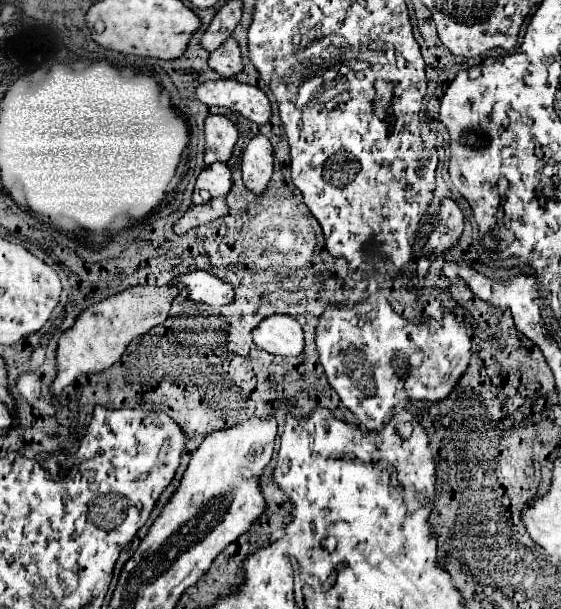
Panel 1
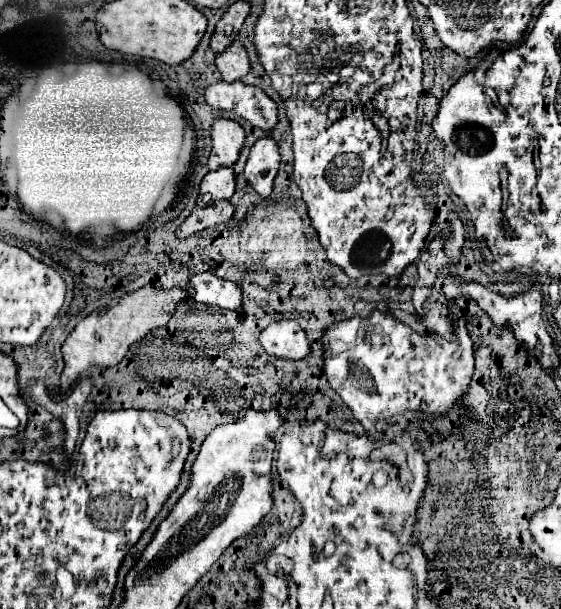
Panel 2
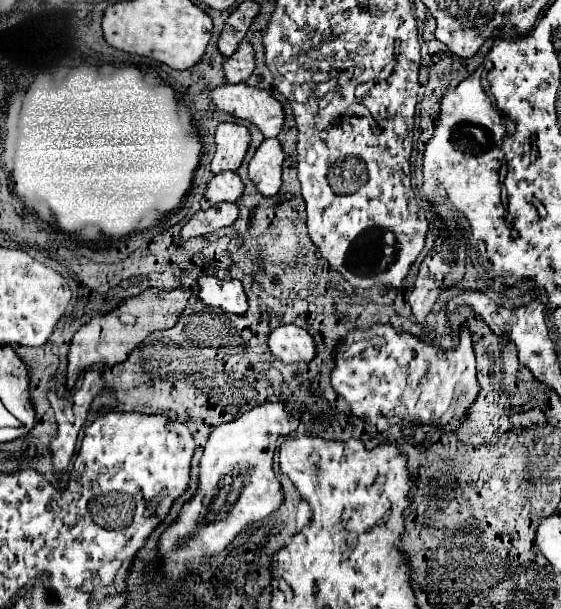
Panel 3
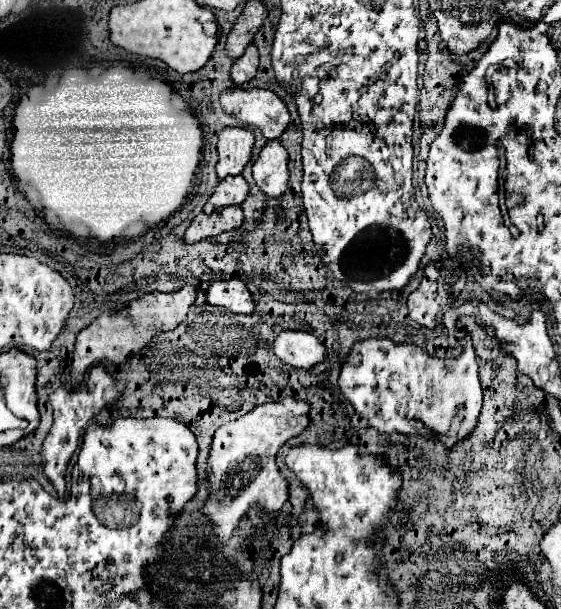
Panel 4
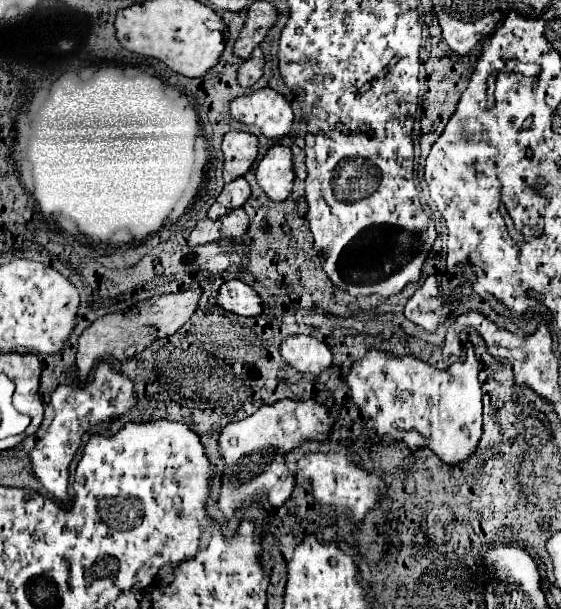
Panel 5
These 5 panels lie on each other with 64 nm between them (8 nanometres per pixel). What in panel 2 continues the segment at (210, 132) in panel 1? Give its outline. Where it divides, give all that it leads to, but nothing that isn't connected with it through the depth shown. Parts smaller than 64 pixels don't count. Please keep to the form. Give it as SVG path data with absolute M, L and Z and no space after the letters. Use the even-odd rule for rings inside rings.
M218 118L212 126L212 154L208 160L208 168L232 168L238 162L240 150L244 148L244 128L234 120Z

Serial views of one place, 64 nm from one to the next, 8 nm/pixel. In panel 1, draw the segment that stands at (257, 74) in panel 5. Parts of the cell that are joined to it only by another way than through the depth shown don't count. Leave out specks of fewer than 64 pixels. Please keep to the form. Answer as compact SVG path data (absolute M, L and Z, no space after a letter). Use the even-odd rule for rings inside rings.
M234 38L226 40L216 52L210 54L208 64L222 76L222 78L234 78L236 74L240 74L244 70L242 64L242 56L240 56L240 48L238 42Z

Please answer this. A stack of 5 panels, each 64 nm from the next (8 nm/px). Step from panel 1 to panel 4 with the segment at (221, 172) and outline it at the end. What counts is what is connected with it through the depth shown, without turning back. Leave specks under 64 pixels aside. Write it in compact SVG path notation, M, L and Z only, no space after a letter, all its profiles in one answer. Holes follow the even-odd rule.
M228 176L224 180L220 180L216 192L212 194L212 198L208 200L204 212L212 214L220 208L226 206L238 206L246 200L248 196L248 182L242 176Z

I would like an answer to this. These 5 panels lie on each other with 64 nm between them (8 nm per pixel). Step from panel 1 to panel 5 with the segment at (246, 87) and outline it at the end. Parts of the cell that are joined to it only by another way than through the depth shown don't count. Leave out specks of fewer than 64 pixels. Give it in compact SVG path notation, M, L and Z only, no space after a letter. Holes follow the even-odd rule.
M262 88L252 94L234 98L230 112L238 122L258 126L270 140L280 140L292 130L292 108L282 94L272 88Z

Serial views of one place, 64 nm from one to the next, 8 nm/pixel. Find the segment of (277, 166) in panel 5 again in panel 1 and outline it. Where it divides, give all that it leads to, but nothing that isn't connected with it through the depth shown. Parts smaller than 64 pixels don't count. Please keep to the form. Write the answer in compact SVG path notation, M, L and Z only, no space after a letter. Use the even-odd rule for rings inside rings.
M256 136L250 140L242 156L242 176L248 190L262 194L274 172L274 150L266 136Z

